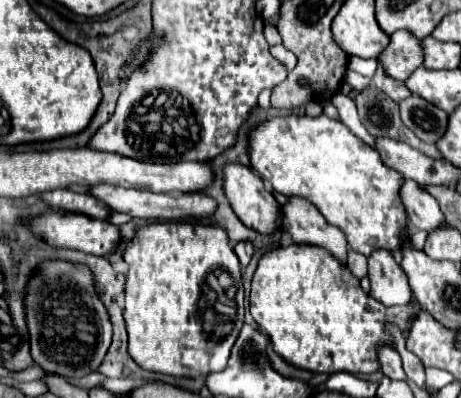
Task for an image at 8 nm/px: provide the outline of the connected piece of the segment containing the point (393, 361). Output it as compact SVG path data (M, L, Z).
M390 346L380 348L380 364L384 376L388 376L390 380L406 380L406 374L402 370L402 360Z

